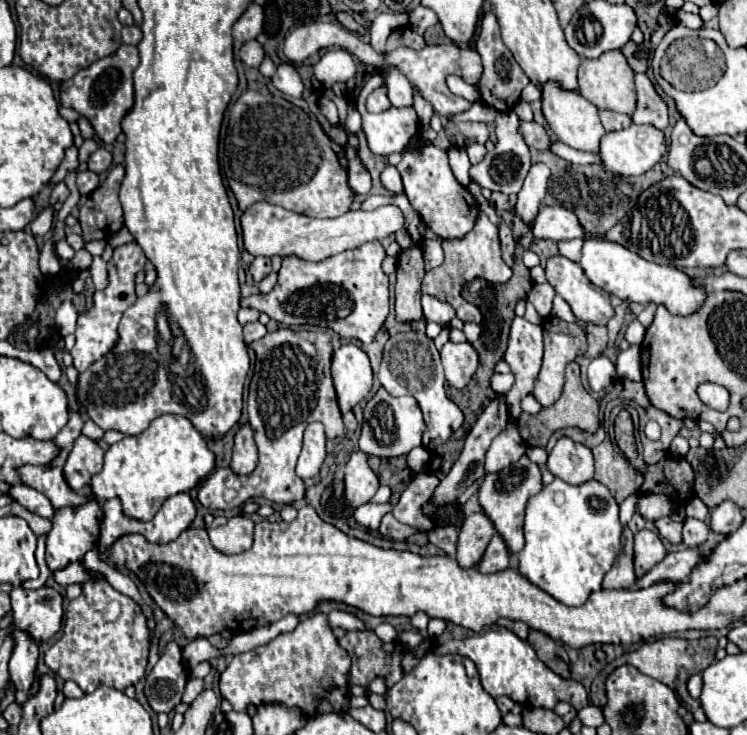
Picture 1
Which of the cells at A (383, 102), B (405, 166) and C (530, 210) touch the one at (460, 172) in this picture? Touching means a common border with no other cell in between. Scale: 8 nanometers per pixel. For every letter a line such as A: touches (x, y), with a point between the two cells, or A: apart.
A: apart
B: touches (453, 173)
C: apart

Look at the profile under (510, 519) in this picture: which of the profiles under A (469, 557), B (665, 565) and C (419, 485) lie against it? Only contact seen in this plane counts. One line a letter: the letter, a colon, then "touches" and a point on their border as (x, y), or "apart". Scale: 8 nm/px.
A: touches (490, 521)
B: apart
C: apart

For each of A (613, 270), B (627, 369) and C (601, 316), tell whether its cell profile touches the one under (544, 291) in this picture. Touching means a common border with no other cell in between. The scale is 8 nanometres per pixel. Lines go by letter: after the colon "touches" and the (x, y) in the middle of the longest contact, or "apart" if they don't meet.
A: apart
B: apart
C: touches (552, 286)

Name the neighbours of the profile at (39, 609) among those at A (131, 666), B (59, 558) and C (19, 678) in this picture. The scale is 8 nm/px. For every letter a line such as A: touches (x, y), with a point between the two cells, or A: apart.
A: touches (61, 628)
B: apart
C: touches (28, 633)

